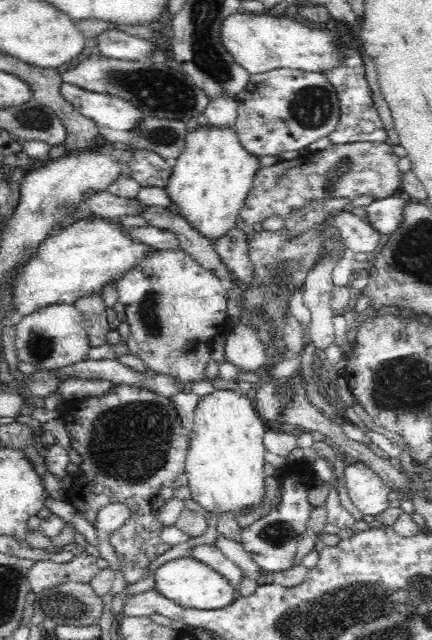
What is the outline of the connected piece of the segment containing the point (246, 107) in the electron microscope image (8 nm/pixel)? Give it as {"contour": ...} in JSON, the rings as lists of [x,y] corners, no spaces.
{"contour":[[[281,68],[251,74],[247,87],[235,98],[238,109],[233,129],[243,149],[255,157],[279,156],[285,151],[307,149],[308,145],[327,137],[339,125],[337,90],[321,72]]]}

